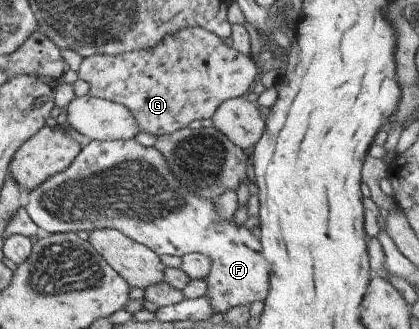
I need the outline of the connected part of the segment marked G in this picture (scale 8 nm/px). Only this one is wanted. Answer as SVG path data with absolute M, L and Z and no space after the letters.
M184 27L164 37L150 50L138 49L119 55L90 55L81 59L77 78L88 84L87 94L125 106L139 131L152 136L165 135L188 126L192 120L211 118L217 106L228 99L241 97L256 82L257 68L250 56L222 44L211 32L198 27Z

